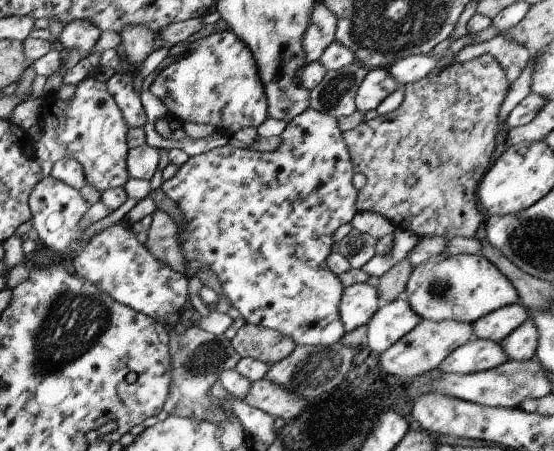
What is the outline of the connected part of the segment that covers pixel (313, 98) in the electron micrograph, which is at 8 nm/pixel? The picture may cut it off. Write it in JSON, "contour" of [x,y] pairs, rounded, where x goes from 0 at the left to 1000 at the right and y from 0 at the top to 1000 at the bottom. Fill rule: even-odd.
{"contour":[[[643,133],[623,149],[588,157],[581,177],[558,200],[558,239],[605,264],[635,253],[643,244],[639,211],[662,157]]]}

